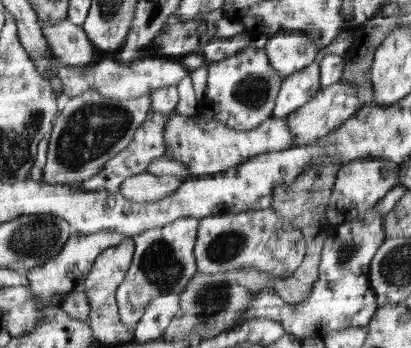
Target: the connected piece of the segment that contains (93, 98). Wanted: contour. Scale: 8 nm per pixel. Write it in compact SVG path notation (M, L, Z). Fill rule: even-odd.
M88 90L65 98L48 137L48 156L40 180L48 185L77 187L96 175L109 159L132 142L134 132L144 123L151 108L150 97L151 93L146 93L132 99L116 99Z

